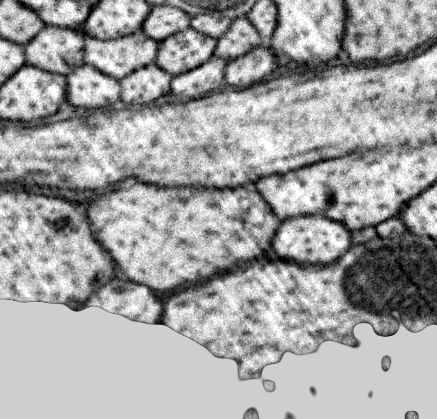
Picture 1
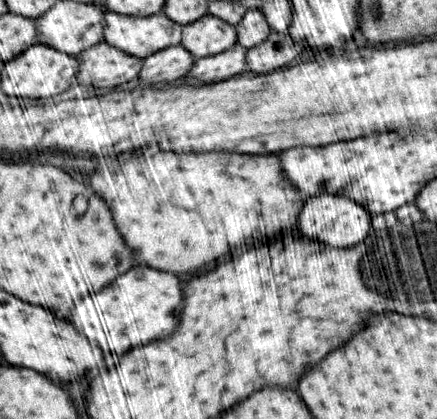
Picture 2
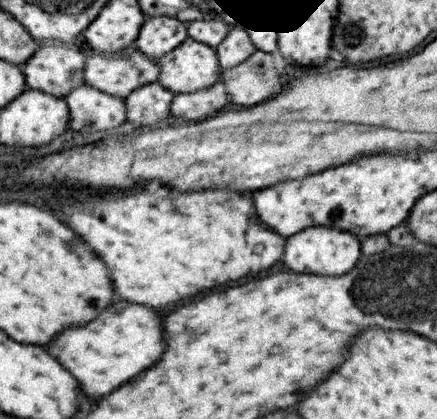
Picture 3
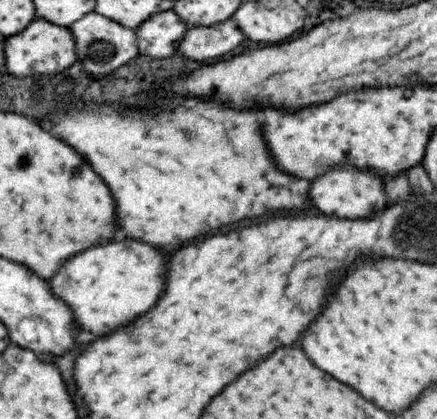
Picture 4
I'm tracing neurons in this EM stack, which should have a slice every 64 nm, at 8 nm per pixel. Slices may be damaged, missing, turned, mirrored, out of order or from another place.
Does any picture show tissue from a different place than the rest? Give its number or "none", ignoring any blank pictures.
none

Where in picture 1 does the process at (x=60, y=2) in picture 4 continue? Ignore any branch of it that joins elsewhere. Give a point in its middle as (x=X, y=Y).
(x=58, y=50)

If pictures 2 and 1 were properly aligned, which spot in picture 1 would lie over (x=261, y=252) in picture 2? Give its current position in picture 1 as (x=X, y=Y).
(x=234, y=274)

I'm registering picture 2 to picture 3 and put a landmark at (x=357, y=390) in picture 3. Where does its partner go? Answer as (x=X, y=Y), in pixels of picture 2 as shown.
(x=352, y=364)

